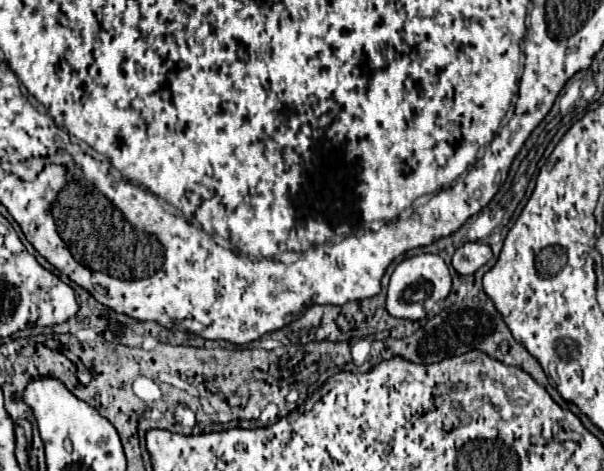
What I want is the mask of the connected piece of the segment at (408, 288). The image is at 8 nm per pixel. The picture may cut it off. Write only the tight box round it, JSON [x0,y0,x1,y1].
[386,253,452,321]

